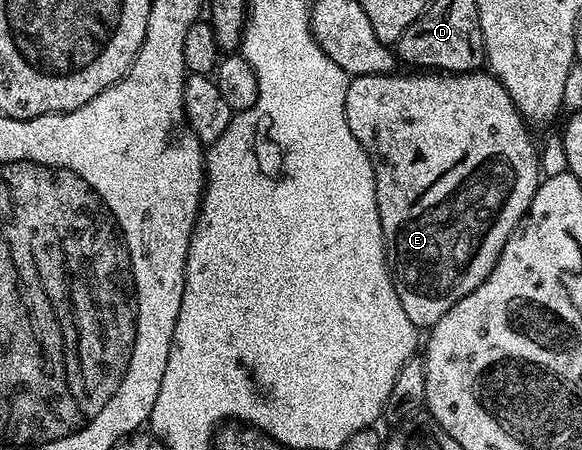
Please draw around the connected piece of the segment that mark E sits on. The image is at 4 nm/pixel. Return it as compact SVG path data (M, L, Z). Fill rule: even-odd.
M404 71L400 73L375 73L362 75L349 80L346 91L346 123L350 123L350 131L354 131L354 139L362 143L376 176L376 198L378 199L378 215L384 232L384 248L388 254L388 264L392 270L392 282L396 284L396 294L402 303L402 308L417 327L430 327L458 303L470 291L474 291L487 279L494 263L498 263L498 255L502 255L502 247L506 247L506 239L518 227L524 218L524 212L530 207L536 189L540 186L542 172L538 145L532 142L528 134L529 126L524 117L516 109L516 104L510 99L506 87L497 77L488 71L474 73L446 73L443 71Z

